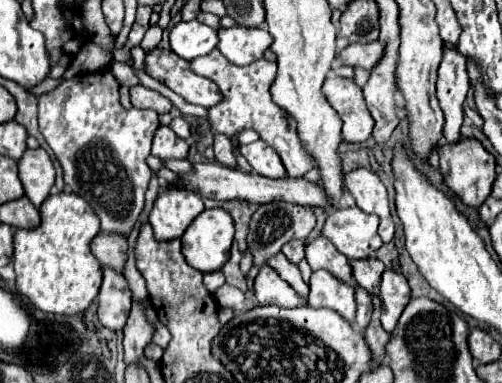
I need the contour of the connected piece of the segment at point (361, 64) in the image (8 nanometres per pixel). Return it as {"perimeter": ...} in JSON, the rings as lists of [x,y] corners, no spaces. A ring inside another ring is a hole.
{"perimeter":[[[375,40],[369,44],[349,44],[339,52],[339,60],[343,62],[343,66],[371,70],[381,58],[381,54],[383,54],[383,44]]]}

